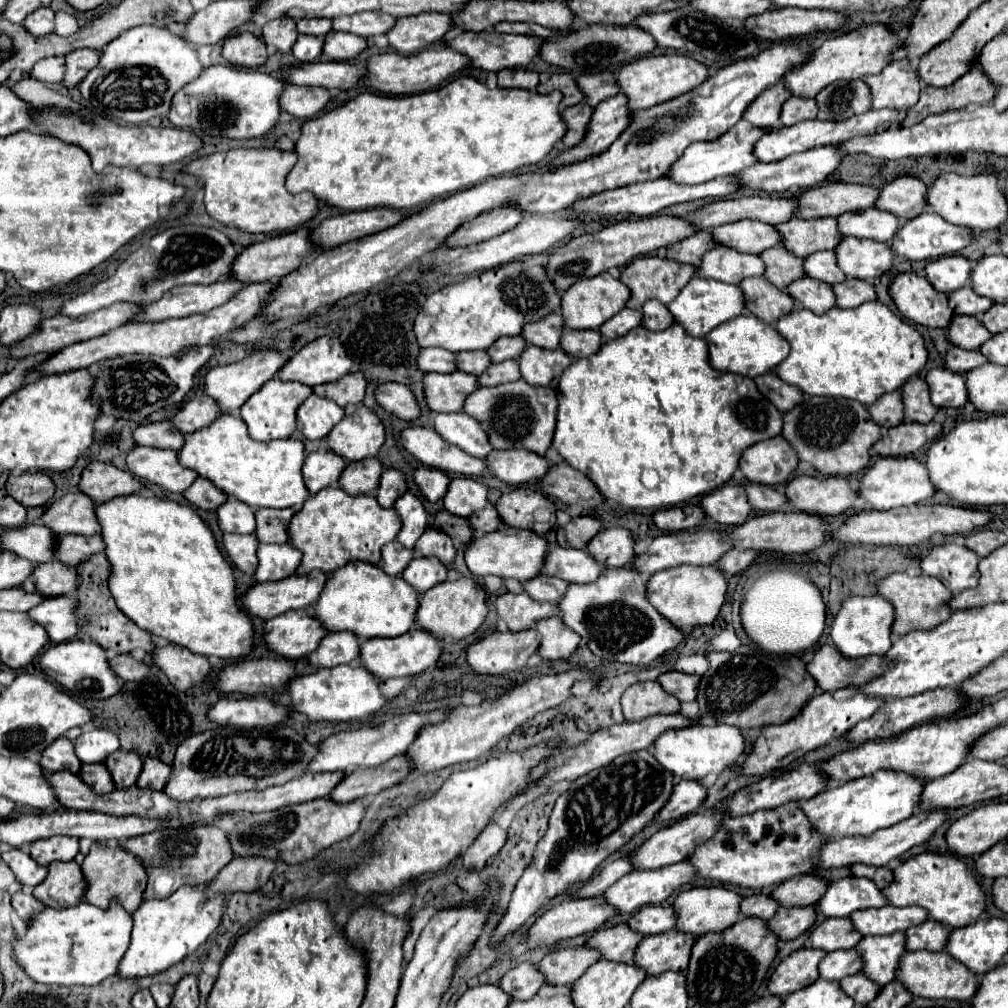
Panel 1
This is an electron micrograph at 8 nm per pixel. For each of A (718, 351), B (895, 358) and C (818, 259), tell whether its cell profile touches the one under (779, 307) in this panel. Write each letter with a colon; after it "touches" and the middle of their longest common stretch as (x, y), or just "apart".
A: touches (758, 318)
B: touches (784, 315)
C: apart

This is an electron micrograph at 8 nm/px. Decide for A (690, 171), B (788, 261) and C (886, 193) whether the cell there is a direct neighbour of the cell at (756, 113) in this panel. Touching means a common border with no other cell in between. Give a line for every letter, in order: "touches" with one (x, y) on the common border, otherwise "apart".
A: touches (757, 124)
B: apart
C: apart

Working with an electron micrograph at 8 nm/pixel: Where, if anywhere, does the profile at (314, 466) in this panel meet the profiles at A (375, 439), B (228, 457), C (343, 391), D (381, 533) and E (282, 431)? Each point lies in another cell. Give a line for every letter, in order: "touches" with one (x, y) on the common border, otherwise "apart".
A: touches (337, 455)
B: touches (302, 476)
C: apart
D: touches (323, 489)
E: apart

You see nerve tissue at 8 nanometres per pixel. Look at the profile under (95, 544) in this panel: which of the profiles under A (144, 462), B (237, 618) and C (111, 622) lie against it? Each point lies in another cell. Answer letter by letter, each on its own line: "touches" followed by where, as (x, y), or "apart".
A: apart
B: touches (102, 541)
C: touches (89, 556)

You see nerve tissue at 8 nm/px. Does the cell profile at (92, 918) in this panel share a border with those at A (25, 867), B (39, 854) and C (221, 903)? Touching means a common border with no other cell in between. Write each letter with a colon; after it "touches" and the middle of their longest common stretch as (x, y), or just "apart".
A: apart
B: apart
C: touches (128, 944)

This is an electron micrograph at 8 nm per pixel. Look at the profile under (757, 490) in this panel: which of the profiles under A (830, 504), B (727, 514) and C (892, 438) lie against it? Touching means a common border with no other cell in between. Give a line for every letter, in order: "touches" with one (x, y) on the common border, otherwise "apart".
A: touches (785, 496)
B: touches (746, 499)
C: apart

